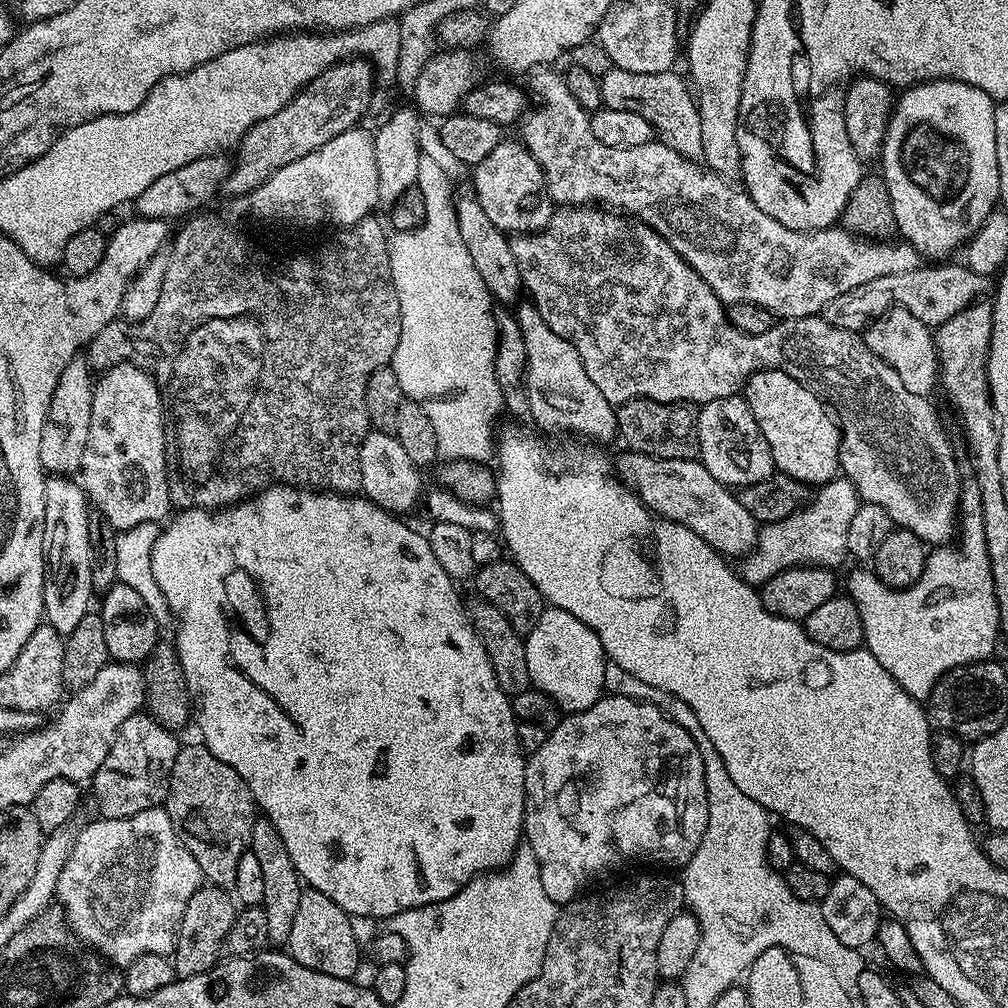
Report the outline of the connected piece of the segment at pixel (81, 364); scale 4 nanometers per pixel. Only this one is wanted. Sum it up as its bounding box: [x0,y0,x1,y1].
[40,359,94,474]

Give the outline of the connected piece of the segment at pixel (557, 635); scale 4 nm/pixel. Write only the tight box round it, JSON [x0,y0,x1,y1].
[524,607,605,713]

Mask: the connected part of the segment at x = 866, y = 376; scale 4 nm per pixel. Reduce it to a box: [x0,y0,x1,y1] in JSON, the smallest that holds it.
[511,206,962,546]

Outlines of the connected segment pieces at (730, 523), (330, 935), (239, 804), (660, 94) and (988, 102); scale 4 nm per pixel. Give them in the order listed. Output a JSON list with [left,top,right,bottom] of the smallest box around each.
[[614,450,758,558],[286,887,362,980],[164,742,256,890],[599,67,700,154],[878,80,1000,258]]

